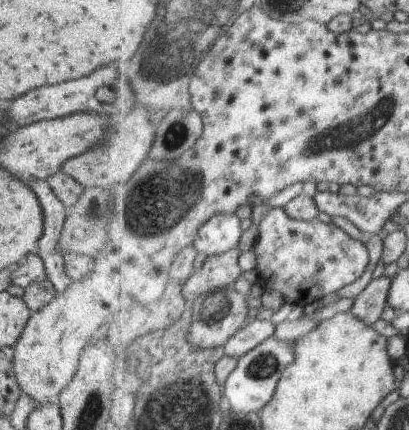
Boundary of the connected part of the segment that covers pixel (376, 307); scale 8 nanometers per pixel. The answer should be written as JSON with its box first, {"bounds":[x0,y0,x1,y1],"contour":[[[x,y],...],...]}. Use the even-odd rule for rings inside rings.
{"bounds":[351,276,392,326],"contour":[[[379,276],[373,279],[365,289],[355,297],[351,313],[370,326],[375,325],[388,305],[388,295],[392,278]]]}

